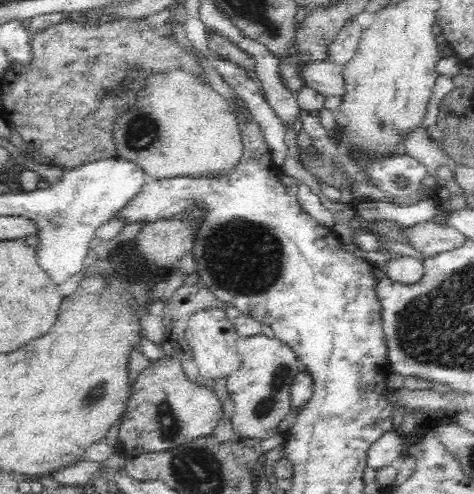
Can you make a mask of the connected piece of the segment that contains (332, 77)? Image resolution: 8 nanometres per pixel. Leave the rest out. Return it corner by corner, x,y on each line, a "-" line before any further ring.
312,61
303,68
307,86
324,96
336,96
342,100
345,93
343,65
328,61

